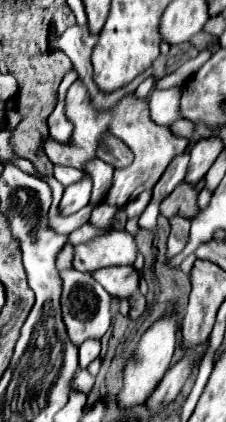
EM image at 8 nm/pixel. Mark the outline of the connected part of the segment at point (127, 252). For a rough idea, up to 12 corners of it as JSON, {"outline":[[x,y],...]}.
{"outline":[[110,231],[74,247],[72,267],[132,265],[136,241]]}

